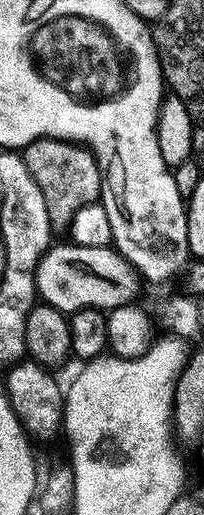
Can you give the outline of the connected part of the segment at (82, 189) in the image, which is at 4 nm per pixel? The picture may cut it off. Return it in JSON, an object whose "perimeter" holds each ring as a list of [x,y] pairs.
{"perimeter":[[[33,140],[20,152],[26,163],[28,174],[44,196],[51,229],[69,229],[76,210],[95,203],[102,194],[102,172],[93,153],[84,146],[65,140]]]}

